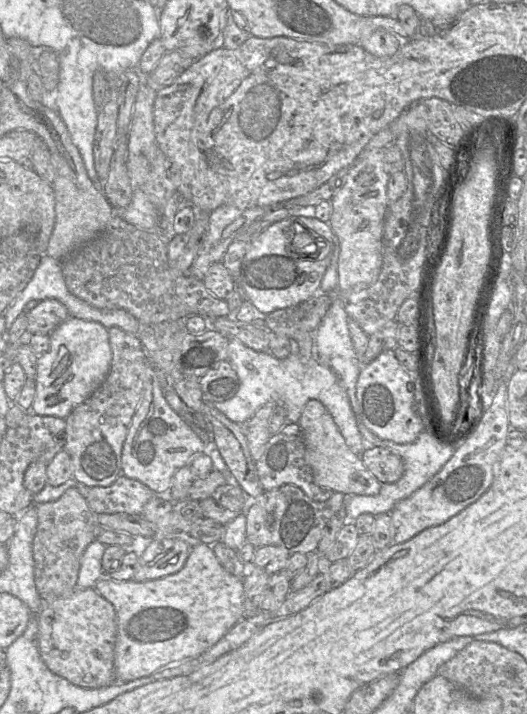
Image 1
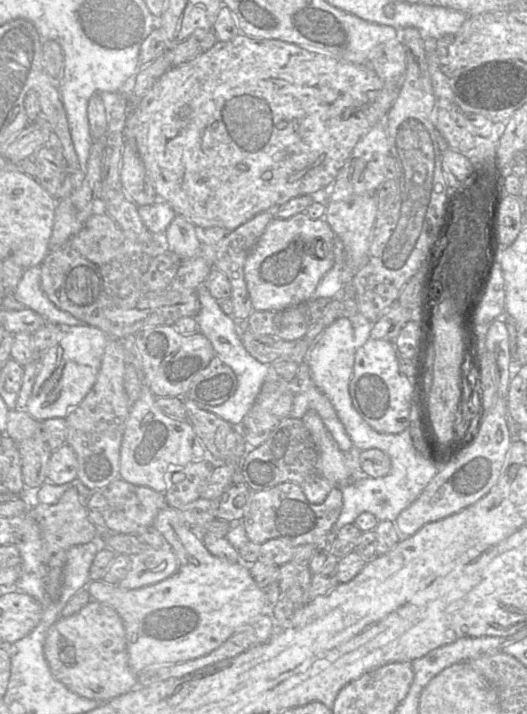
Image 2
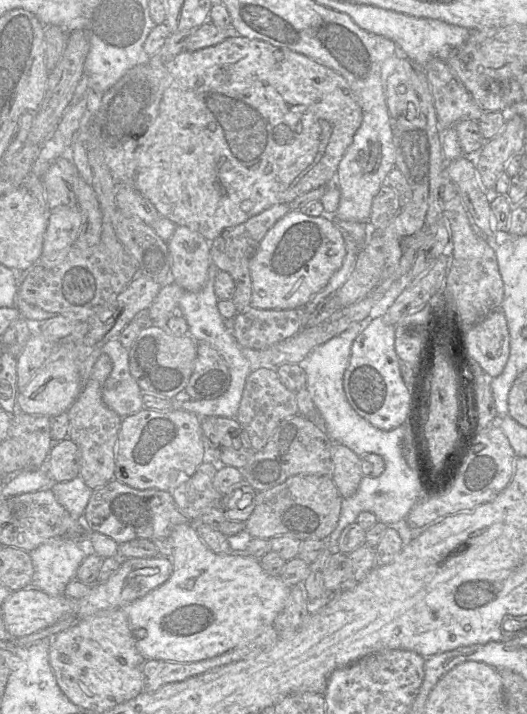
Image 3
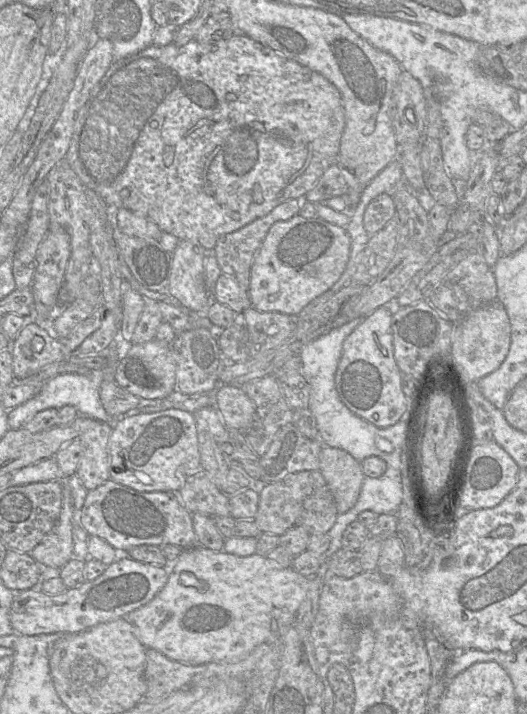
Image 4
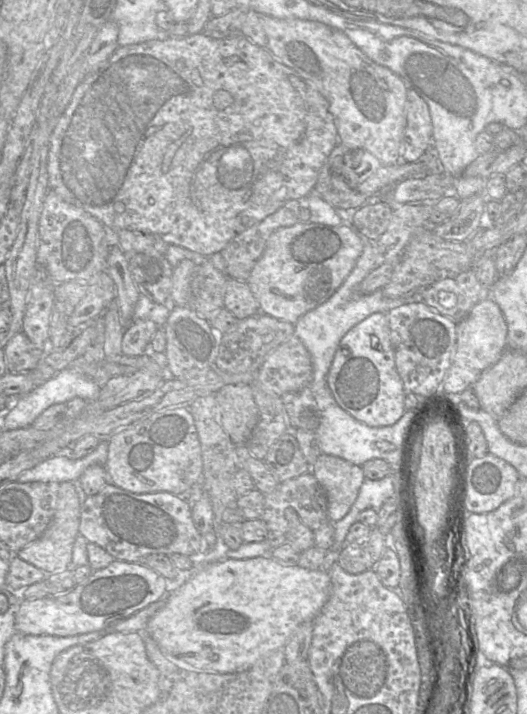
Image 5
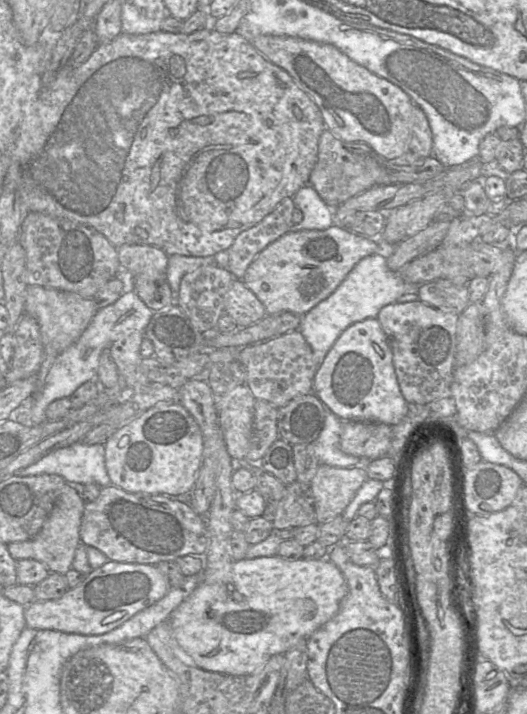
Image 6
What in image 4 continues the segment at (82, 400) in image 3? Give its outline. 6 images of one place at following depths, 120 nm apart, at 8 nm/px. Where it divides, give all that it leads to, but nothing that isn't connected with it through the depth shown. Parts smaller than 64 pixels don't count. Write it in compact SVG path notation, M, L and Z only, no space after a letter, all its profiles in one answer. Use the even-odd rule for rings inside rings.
M83 417L82 434L79 437L83 446L76 476L90 491L110 479L110 437L113 424Z

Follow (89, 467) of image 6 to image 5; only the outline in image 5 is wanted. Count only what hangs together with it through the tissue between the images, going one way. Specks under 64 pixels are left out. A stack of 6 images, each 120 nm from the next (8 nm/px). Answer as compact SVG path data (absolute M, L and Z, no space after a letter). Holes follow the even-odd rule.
M101 441L89 455L72 459L66 453L59 453L42 461L35 467L23 471L17 482L73 482L92 465L105 466L108 459L108 441Z

